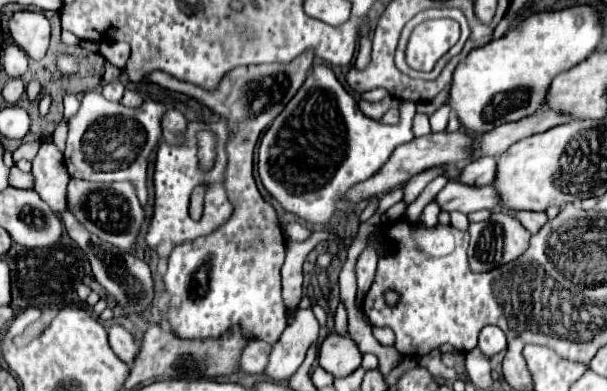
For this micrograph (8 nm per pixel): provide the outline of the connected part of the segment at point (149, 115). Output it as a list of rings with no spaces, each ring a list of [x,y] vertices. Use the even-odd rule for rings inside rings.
[[[87,91],[81,109],[69,119],[69,137],[65,145],[65,165],[71,177],[87,181],[129,181],[145,205],[147,201],[147,159],[161,141],[161,115],[165,107],[157,101],[145,101],[137,109],[127,109],[123,103],[107,101],[99,91]]]

